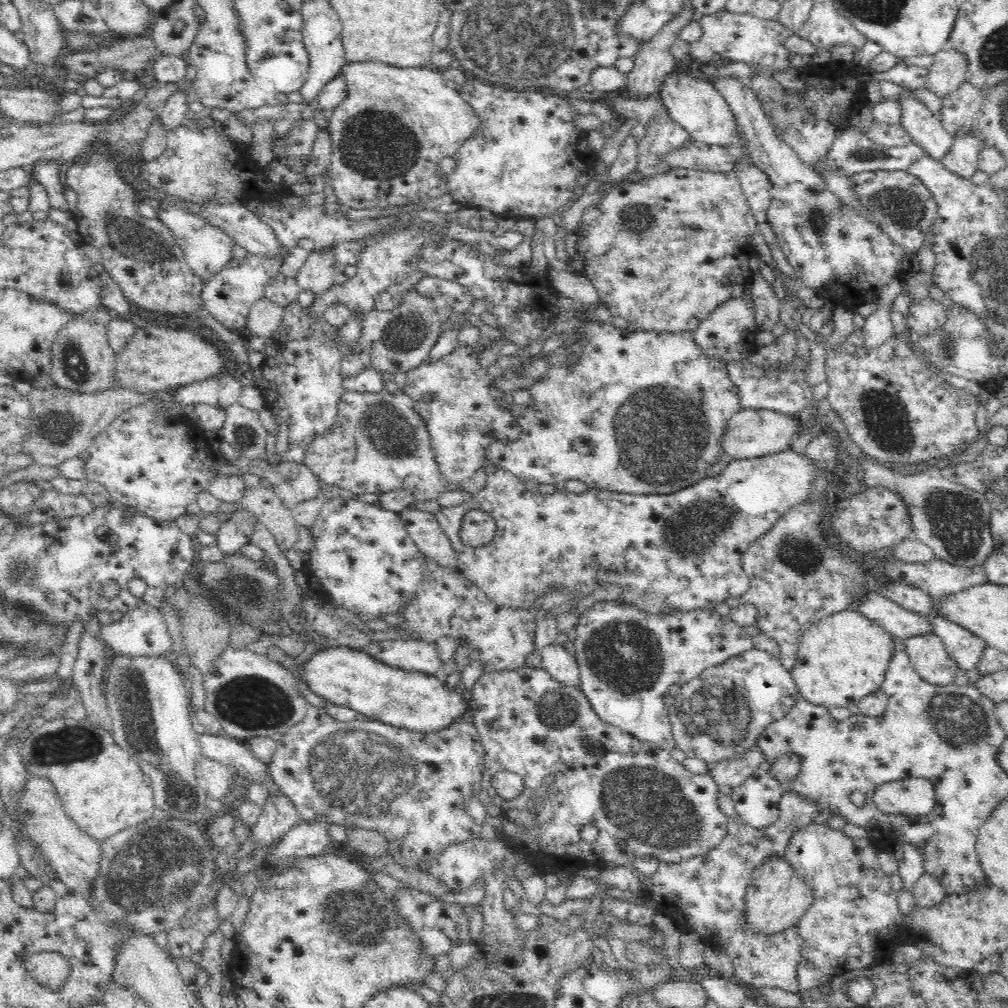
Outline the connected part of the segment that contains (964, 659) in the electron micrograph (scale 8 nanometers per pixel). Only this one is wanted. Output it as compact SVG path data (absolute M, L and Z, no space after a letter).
M933 615L932 625L934 634L943 640L948 655L956 662L961 673L974 670L978 666L987 647L980 637L950 622L944 616Z

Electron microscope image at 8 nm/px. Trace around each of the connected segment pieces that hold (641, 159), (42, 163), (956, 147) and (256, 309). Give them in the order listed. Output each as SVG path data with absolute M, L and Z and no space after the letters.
M659 94L657 98L661 102L661 110L657 111L657 116L646 125L646 136L637 140L637 171L648 178L670 172L672 167L665 161L667 154L676 152L692 140L684 126L672 120Z
M39 160L30 168L33 182L44 185L49 194L52 208L68 211L68 200L66 200L66 186L63 183L64 167L58 161Z
M957 132L957 136L953 137L952 147L939 161L952 173L970 179L978 170L979 154L985 144L980 132Z
M260 298L252 304L248 312L244 334L268 338L280 326L282 314L284 314L283 306L272 302L269 298Z

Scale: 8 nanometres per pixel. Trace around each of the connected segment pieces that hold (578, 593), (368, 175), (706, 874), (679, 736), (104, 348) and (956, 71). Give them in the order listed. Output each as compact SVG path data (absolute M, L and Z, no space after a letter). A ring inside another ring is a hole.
M791 449L772 453L766 456L760 456L758 458L746 458L742 460L732 460L726 466L723 472L718 475L707 474L704 478L701 478L696 484L690 484L682 488L682 490L676 490L670 494L628 494L618 491L609 490L590 490L576 494L574 492L565 491L561 486L554 494L542 495L541 493L532 494L526 489L526 484L521 481L517 476L514 476L511 472L504 470L494 463L488 462L484 466L486 472L487 481L484 488L476 493L473 497L469 496L467 502L460 504L459 506L442 507L439 512L434 514L434 519L440 525L440 529L446 533L446 537L452 543L454 550L458 553L456 560L457 568L463 573L463 575L472 582L476 587L488 596L489 600L495 601L500 608L510 608L516 610L532 610L534 605L541 604L544 602L544 598L552 586L562 586L566 588L566 593L570 594L570 599L581 598L582 601L586 602L587 598L594 596L600 586L612 584L618 586L621 590L621 596L616 599L621 605L628 605L629 608L638 608L642 612L648 612L648 614L660 614L660 612L674 612L674 610L688 610L694 611L698 609L712 610L712 609L723 609L725 607L726 600L731 597L744 596L750 588L749 576L743 570L741 565L741 558L743 554L748 550L749 545L752 542L756 542L756 539L760 538L764 532L768 532L772 526L776 525L776 520L786 514L788 509L800 502L804 502L812 490L812 478L816 478L818 469L814 465L810 464L806 455L795 453ZM480 509L484 513L490 514L494 521L496 521L496 532L488 544L484 546L468 546L464 544L461 539L461 526L463 525L464 515L469 510Z
M370 60L348 63L340 75L344 77L346 98L323 121L331 137L330 186L334 187L339 206L382 212L406 205L416 207L448 193L447 182L443 179L448 156L451 158L475 134L481 121L458 91L446 86L443 74L428 70L426 66L400 68Z
M784 791L781 794L781 801L777 809L778 820L771 823L766 828L754 828L748 826L740 815L729 816L729 832L718 846L712 848L705 855L696 855L696 858L689 858L686 862L664 863L659 862L658 871L650 876L640 875L643 883L645 896L657 904L657 912L670 917L678 931L697 932L701 934L705 941L713 942L718 948L725 952L733 962L735 968L735 981L745 987L769 986L770 988L780 988L794 993L801 993L797 981L797 970L800 963L804 962L804 955L800 953L802 941L796 933L796 926L787 928L781 933L773 935L754 935L744 929L744 894L752 872L766 862L770 856L784 857L788 848L788 843L792 835L801 828L813 822L816 812L814 801L800 796L797 792Z
M748 650L720 666L706 668L696 680L692 678L692 682L682 684L682 690L670 708L670 726L675 748L685 752L687 758L700 758L709 765L740 757L747 750L756 748L758 737L772 722L784 718L790 712L799 695L791 671L783 668L780 658L764 650Z
M106 307L92 308L72 318L66 326L58 330L50 346L51 366L48 373L55 384L62 389L80 391L84 393L100 393L104 390L114 389L114 349L108 344L106 338L109 322L114 314Z
M942 49L935 54L935 61L925 76L925 87L939 98L954 92L968 78L968 61L962 53Z

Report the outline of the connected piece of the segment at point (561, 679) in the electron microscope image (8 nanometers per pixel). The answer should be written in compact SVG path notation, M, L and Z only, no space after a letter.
M557 643L546 646L538 654L540 666L561 685L580 687L580 671L572 649Z

